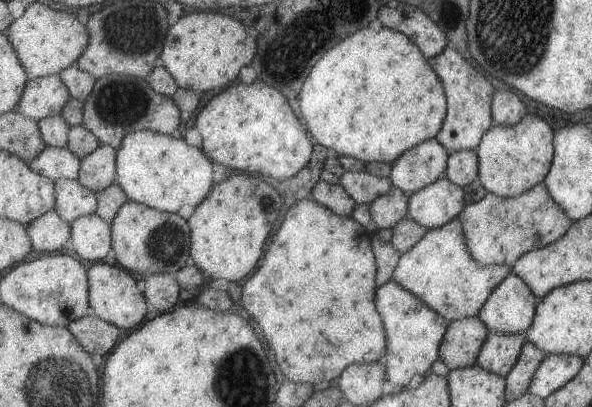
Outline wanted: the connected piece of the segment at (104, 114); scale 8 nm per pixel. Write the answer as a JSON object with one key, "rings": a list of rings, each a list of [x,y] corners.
{"rings":[[[111,74],[98,78],[95,91],[85,102],[83,127],[90,129],[101,144],[112,145],[120,150],[129,134],[141,130],[153,130],[162,134],[175,135],[183,130],[182,111],[172,97],[160,94],[146,78]]]}

